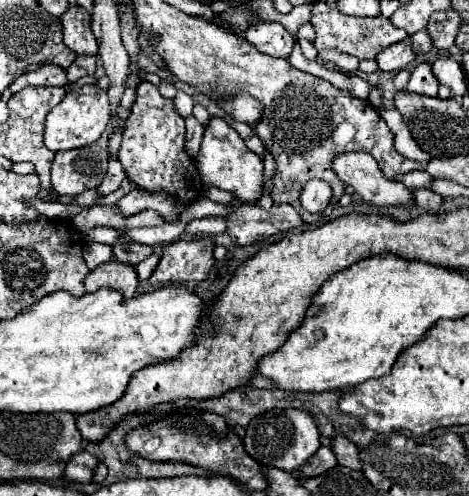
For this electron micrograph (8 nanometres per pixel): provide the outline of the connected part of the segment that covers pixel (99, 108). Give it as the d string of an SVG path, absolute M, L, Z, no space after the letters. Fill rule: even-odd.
M82 85L80 89L66 93L64 101L58 103L48 113L46 129L44 129L44 145L54 153L86 147L100 139L108 121L110 121L110 103L108 103L106 91L100 89L98 85Z

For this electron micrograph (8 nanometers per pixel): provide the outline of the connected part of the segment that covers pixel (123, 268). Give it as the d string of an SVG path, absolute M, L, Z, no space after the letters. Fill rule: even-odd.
M108 261L98 265L94 271L90 271L90 275L86 277L86 291L98 291L102 287L112 287L112 289L120 289L124 293L126 299L136 295L136 287L138 287L138 275L134 271L132 265L120 263L120 261Z

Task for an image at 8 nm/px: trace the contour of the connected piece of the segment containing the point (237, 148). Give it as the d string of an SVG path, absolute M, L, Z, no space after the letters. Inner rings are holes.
M222 117L210 119L208 127L204 129L204 139L202 139L200 153L196 157L196 167L206 185L214 185L218 189L230 191L242 203L254 205L264 193L262 157L252 153L242 141L242 137Z

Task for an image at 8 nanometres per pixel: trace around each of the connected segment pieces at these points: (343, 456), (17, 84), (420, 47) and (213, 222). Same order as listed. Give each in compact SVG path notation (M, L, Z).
M334 437L332 439L332 451L334 451L340 465L344 465L348 469L360 469L358 447L352 441L348 441L346 437Z
M46 65L38 71L20 75L18 81L14 81L14 85L10 85L10 91L18 93L26 87L64 87L64 83L66 83L66 71L58 69L56 65Z
M426 29L411 35L410 39L415 53L426 53L433 49L432 40Z
M204 217L204 219L196 219L186 227L186 233L190 235L218 235L226 231L226 223L222 217Z

